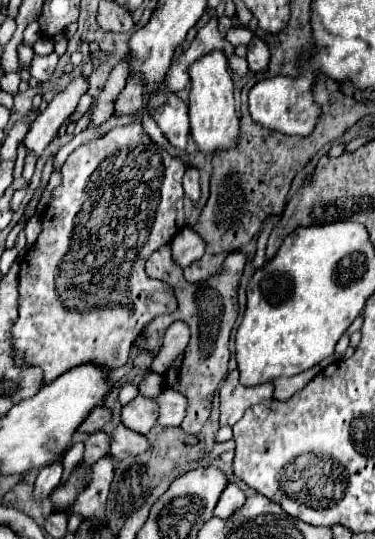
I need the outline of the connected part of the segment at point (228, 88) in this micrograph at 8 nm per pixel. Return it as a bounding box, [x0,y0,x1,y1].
[188,51,238,153]

